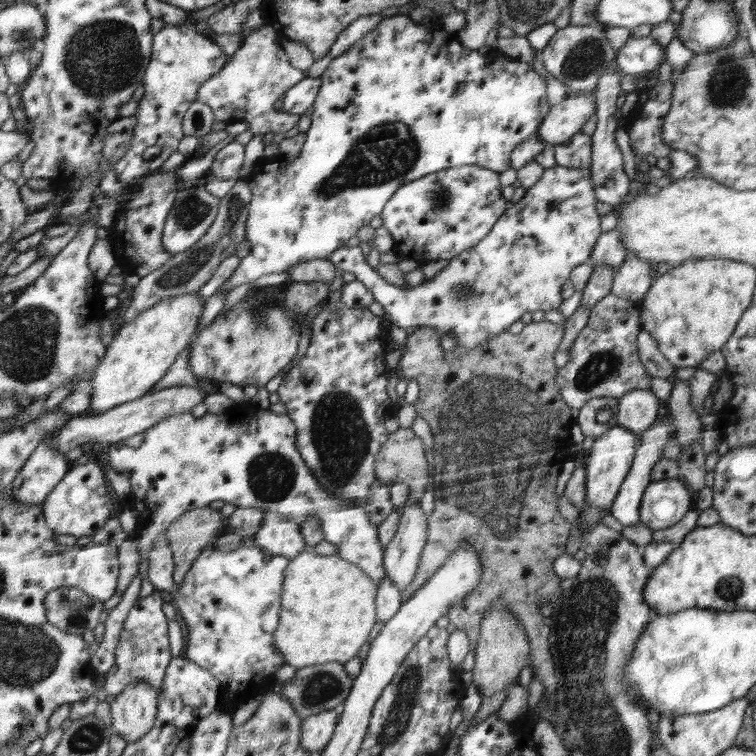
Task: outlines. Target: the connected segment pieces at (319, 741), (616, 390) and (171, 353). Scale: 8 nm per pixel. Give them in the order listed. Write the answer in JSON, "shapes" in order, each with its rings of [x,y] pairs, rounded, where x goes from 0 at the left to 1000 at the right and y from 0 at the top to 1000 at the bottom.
{"shapes":[[[[442,938],[402,950],[402,955],[398,955],[398,989],[405,989],[405,995],[422,995],[426,992],[437,981],[447,951],[448,943]]],[[[804,389],[779,413],[775,433],[761,447],[753,479],[734,501],[743,528],[754,540],[766,542],[783,528],[806,525],[823,528],[839,516],[860,517],[860,495],[844,474],[841,444],[849,437],[848,399],[833,399]]],[[[261,386],[222,394],[210,398],[197,410],[184,415],[175,426],[168,427],[153,443],[147,446],[140,470],[135,474],[128,488],[124,488],[119,499],[119,549],[138,549],[159,534],[171,533],[175,529],[188,526],[196,521],[196,516],[204,516],[204,508],[212,505],[224,488],[234,478],[241,464],[250,459],[250,450],[261,442],[262,423],[266,422],[269,402],[262,398]]]]}

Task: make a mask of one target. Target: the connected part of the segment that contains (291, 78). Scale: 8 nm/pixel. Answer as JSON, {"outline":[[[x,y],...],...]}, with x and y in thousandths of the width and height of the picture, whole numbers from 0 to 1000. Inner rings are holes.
{"outline":[[[504,17],[495,21],[479,21],[464,29],[444,50],[442,60],[429,77],[417,81],[407,93],[394,93],[384,85],[378,74],[376,60],[368,54],[368,40],[357,33],[347,33],[324,48],[317,62],[304,75],[288,98],[280,99],[262,116],[261,135],[274,138],[280,143],[283,159],[291,159],[298,164],[307,161],[328,161],[328,171],[333,180],[349,175],[378,175],[386,167],[365,167],[370,156],[365,156],[362,138],[370,124],[378,123],[392,111],[398,110],[405,102],[422,102],[429,97],[442,77],[455,71],[468,57],[484,48],[500,29],[505,29]],[[362,161],[362,164],[360,164]]]}

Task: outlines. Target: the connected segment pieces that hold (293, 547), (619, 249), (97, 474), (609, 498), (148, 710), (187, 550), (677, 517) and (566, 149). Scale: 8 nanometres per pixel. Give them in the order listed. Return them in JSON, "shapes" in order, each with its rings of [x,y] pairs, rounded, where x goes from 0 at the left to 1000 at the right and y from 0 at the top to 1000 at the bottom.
{"shapes":[[[[370,679],[349,680],[349,688],[336,706],[336,722],[382,739],[407,726],[399,708],[398,692],[381,688]]],[[[813,302],[796,308],[780,337],[783,352],[807,352],[815,357],[831,341],[828,328],[823,325],[823,307]]],[[[123,608],[111,615],[97,616],[87,631],[77,639],[77,643],[58,667],[63,693],[75,706],[94,706],[111,716],[118,713],[127,702],[135,701],[148,684],[151,664],[140,651],[140,640],[135,632],[135,622]]],[[[815,563],[796,577],[787,578],[779,607],[774,611],[775,661],[774,667],[788,675],[804,675],[810,671],[828,630],[832,627],[837,608],[841,606],[844,577],[831,567]]],[[[177,902],[146,930],[147,962],[168,984],[183,981],[204,960],[209,918],[193,902]]],[[[272,669],[245,677],[229,693],[225,693],[217,712],[222,714],[229,728],[230,770],[238,772],[250,757],[254,741],[270,725],[270,717],[278,717],[288,701],[294,698],[296,683],[291,675],[280,675]]],[[[899,632],[861,638],[848,661],[849,693],[865,702],[892,697],[913,675],[913,653]]],[[[765,173],[750,187],[734,192],[733,204],[738,220],[751,222],[782,222],[783,183]]]]}

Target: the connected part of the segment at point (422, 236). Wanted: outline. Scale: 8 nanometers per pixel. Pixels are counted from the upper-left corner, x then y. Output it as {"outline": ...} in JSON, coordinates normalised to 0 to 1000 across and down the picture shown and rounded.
{"outline":[[[620,217],[587,224],[585,228],[575,228],[536,243],[509,271],[504,288],[505,300],[513,303],[521,316],[519,331],[529,336],[532,344],[549,344],[558,352],[566,347],[599,343],[611,332],[632,323],[647,310],[656,291],[669,283],[667,278],[669,265],[664,259],[659,228],[638,218]]]}

